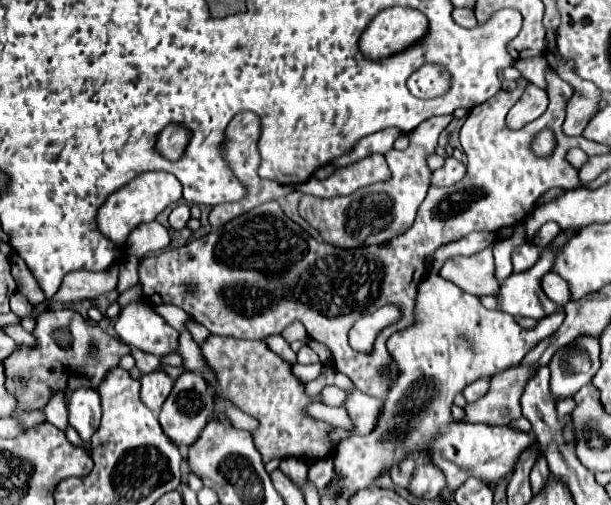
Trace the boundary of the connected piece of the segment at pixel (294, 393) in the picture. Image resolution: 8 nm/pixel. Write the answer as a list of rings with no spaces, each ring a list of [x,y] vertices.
[[[212,334],[200,348],[206,362],[218,376],[218,394],[260,422],[260,428],[254,430],[252,436],[264,462],[290,456],[310,462],[332,454],[328,442],[330,426],[304,414],[304,408],[318,400],[318,396],[310,398],[304,394],[304,384],[292,374],[292,366],[274,354],[266,342]]]

